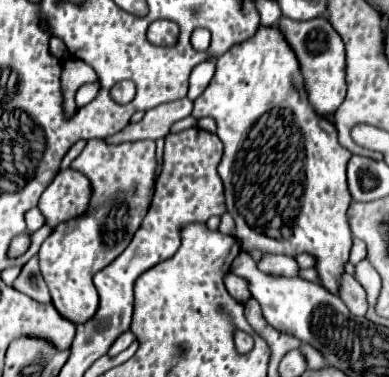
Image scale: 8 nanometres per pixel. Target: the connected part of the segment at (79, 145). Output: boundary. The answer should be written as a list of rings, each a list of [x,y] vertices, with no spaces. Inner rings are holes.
[[[78,140],[78,142],[76,142],[76,144],[74,144],[74,146],[72,146],[72,148],[66,152],[66,156],[62,158],[60,170],[66,170],[66,168],[70,166],[70,162],[72,162],[72,160],[74,160],[74,158],[76,158],[76,156],[78,156],[82,150],[84,150],[84,146],[86,146],[86,142],[84,142],[84,140]]]

